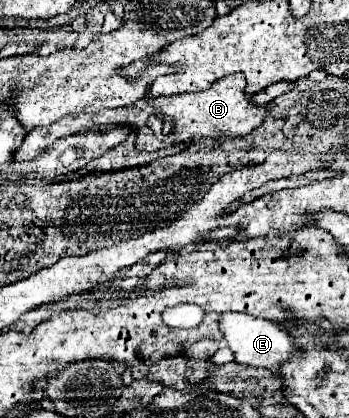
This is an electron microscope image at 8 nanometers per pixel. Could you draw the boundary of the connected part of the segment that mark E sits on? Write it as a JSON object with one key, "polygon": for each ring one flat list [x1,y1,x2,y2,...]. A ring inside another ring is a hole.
{"polygon":[[239,312,223,314,221,332,225,334,227,346,231,348,235,362,239,362,239,364,279,370,279,366,283,366,283,362,287,362,291,356,303,354,303,350,295,344,295,338,291,338,291,334,287,330,281,330,275,322,255,318,249,314,239,314]]}

